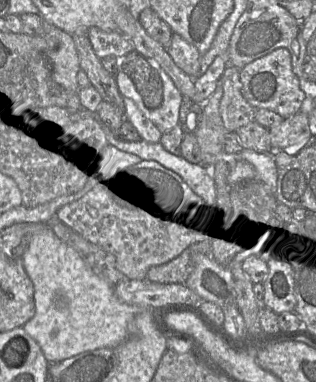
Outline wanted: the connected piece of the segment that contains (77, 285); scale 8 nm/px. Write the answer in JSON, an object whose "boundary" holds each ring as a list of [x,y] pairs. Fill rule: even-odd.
{"boundary":[[[50,225],[31,236],[21,259],[34,286],[35,303],[34,316],[22,327],[37,342],[50,364],[86,351],[118,346],[127,338],[133,318],[140,312],[155,309],[121,301],[115,294],[115,286],[97,276],[75,248],[56,236]]]}

